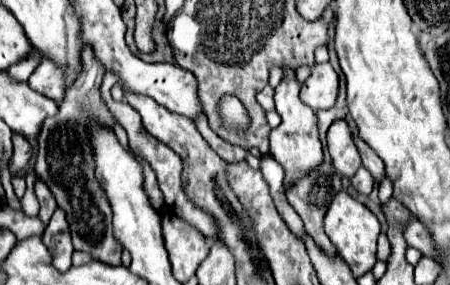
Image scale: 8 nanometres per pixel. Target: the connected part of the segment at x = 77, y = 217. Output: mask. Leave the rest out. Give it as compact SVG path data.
M85 45L83 49L83 75L79 83L75 83L63 103L59 105L59 113L43 123L43 129L37 137L37 159L35 159L35 173L49 185L53 191L59 207L63 207L71 235L73 235L73 247L77 251L89 253L95 261L107 263L107 265L121 265L121 245L115 241L111 231L111 207L107 205L107 197L95 179L95 163L93 163L93 149L89 145L89 135L85 123L89 117L113 125L115 119L109 113L103 97L101 97L101 81L105 75L103 63L93 55L91 45Z

